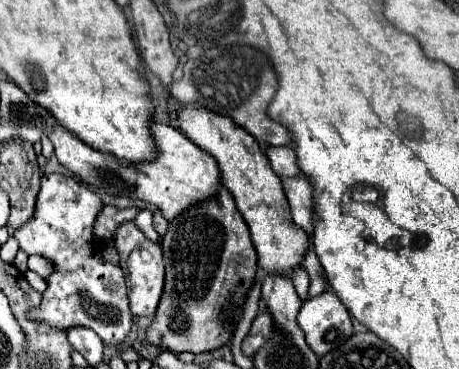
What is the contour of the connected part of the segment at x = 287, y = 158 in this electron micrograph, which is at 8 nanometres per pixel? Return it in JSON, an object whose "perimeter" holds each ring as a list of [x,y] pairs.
{"perimeter":[[[271,147],[267,151],[267,157],[271,161],[273,171],[283,179],[283,177],[303,177],[301,167],[297,165],[295,151],[291,147]]]}

